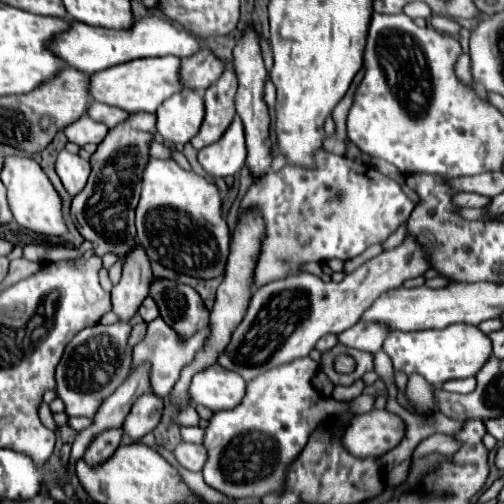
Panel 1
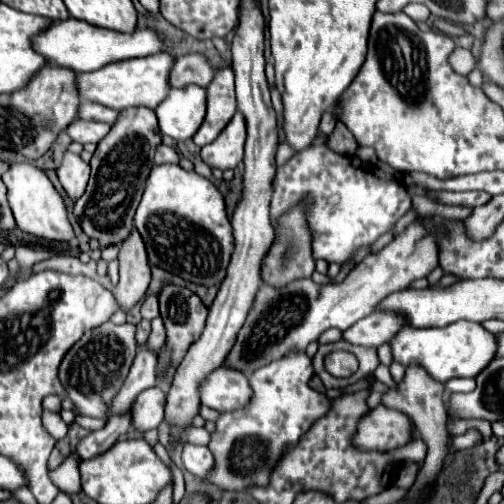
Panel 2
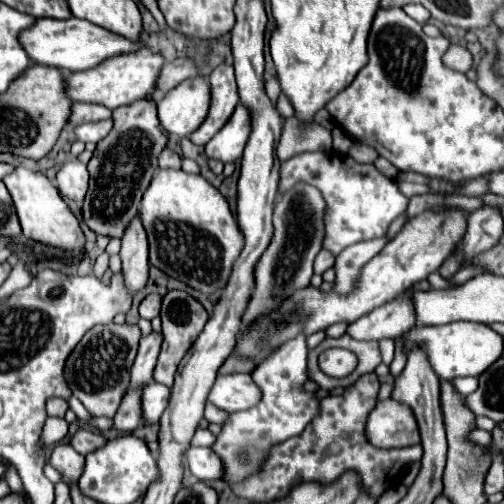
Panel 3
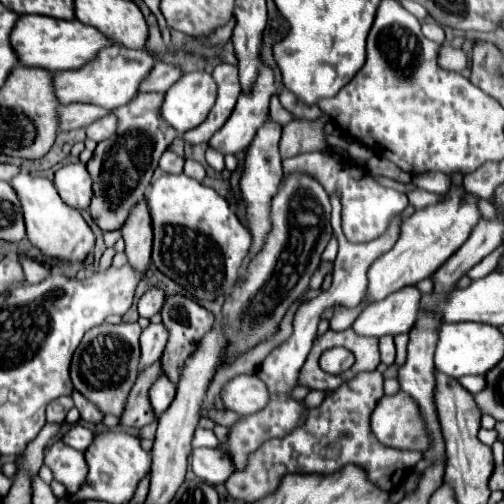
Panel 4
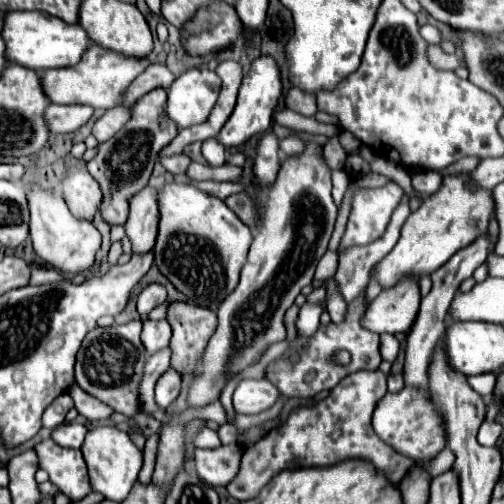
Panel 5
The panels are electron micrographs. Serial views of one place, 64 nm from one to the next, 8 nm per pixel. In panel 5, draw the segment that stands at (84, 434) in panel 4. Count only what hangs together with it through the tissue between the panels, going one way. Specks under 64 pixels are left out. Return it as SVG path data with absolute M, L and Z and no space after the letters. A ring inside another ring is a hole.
M58 424L52 428L52 440L60 446L70 446L70 448L80 448L86 436L86 426L82 424Z

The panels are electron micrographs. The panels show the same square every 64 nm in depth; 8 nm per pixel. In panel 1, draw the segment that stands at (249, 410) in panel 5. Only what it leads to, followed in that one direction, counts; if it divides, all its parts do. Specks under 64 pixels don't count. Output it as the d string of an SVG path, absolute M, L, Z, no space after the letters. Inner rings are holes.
M220 364L196 374L190 384L190 396L194 404L204 404L206 408L232 410L240 404L246 392L246 380L236 376L236 372L220 368Z

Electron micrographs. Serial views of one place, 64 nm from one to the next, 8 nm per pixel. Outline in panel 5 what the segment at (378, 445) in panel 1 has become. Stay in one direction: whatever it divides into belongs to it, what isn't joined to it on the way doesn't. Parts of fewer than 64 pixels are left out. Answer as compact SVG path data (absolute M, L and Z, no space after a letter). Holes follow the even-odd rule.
M402 388L396 394L386 394L372 418L374 432L390 444L396 452L412 458L416 464L426 464L430 462L444 446L444 428L440 428L440 416L436 416L436 404L432 404L432 396L428 390L428 396L420 396L420 392L412 392L412 388Z

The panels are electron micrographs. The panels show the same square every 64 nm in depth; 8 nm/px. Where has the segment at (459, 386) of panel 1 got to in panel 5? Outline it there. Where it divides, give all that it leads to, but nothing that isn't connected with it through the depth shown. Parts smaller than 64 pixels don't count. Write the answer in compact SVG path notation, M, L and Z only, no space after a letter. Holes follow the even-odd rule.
M496 372L470 376L468 382L470 382L470 386L472 386L478 394L482 394L482 396L492 396L492 388L496 386Z

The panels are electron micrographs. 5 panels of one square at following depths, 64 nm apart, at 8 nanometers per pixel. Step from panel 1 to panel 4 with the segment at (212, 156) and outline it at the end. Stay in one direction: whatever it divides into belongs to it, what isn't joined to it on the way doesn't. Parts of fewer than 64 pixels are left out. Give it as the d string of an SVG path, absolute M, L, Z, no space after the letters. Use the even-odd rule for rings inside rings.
M260 66L260 80L256 80L256 88L244 96L238 96L238 104L230 114L228 122L210 138L210 146L220 150L222 154L240 154L256 136L256 128L264 124L264 116L268 116L270 98L276 92L276 80L270 66Z

